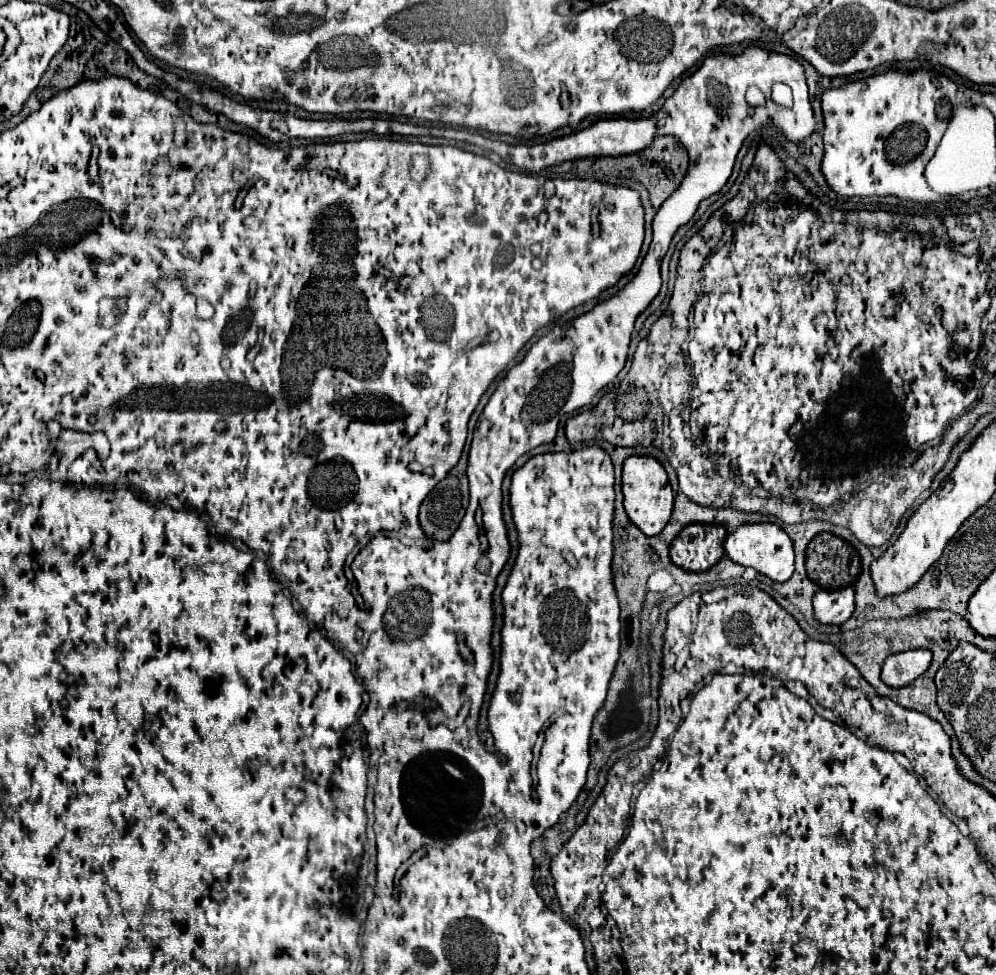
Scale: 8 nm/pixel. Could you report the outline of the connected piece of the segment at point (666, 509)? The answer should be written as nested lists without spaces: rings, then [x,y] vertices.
[[[629,456],[623,464],[625,512],[645,536],[657,536],[669,522],[671,510],[673,510],[673,494],[665,492],[667,482],[669,480],[667,480],[665,468],[651,456]]]

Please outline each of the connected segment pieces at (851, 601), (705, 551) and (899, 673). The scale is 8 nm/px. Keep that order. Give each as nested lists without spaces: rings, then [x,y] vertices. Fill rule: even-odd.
[[[843,588],[837,592],[817,590],[813,596],[815,616],[823,624],[843,624],[851,618],[855,610],[855,592],[853,588]]]
[[[689,524],[677,534],[677,538],[671,544],[671,562],[689,572],[705,572],[721,560],[725,536],[727,528],[721,524]]]
[[[925,648],[893,654],[883,664],[881,680],[887,686],[893,686],[893,688],[907,686],[929,668],[931,658],[933,658],[933,654],[929,650],[925,650]]]

